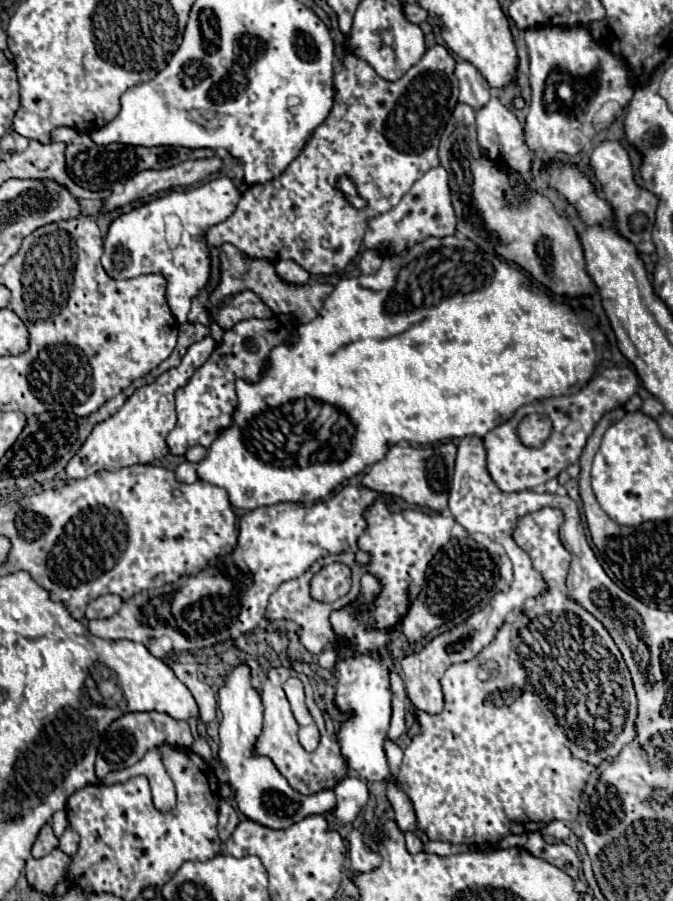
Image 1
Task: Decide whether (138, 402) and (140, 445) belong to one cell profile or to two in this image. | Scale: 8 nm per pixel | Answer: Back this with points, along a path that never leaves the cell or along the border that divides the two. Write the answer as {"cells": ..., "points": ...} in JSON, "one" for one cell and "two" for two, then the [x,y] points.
{"cells":"one","points":[[142,429]]}

